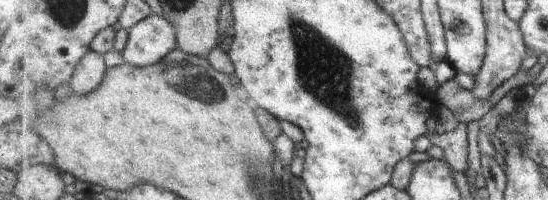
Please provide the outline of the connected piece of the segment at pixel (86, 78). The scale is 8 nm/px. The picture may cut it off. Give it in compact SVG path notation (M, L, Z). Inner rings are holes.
M90 51L77 67L68 91L78 94L78 96L92 94L92 92L96 92L102 86L106 72L104 56L97 54L95 51Z

